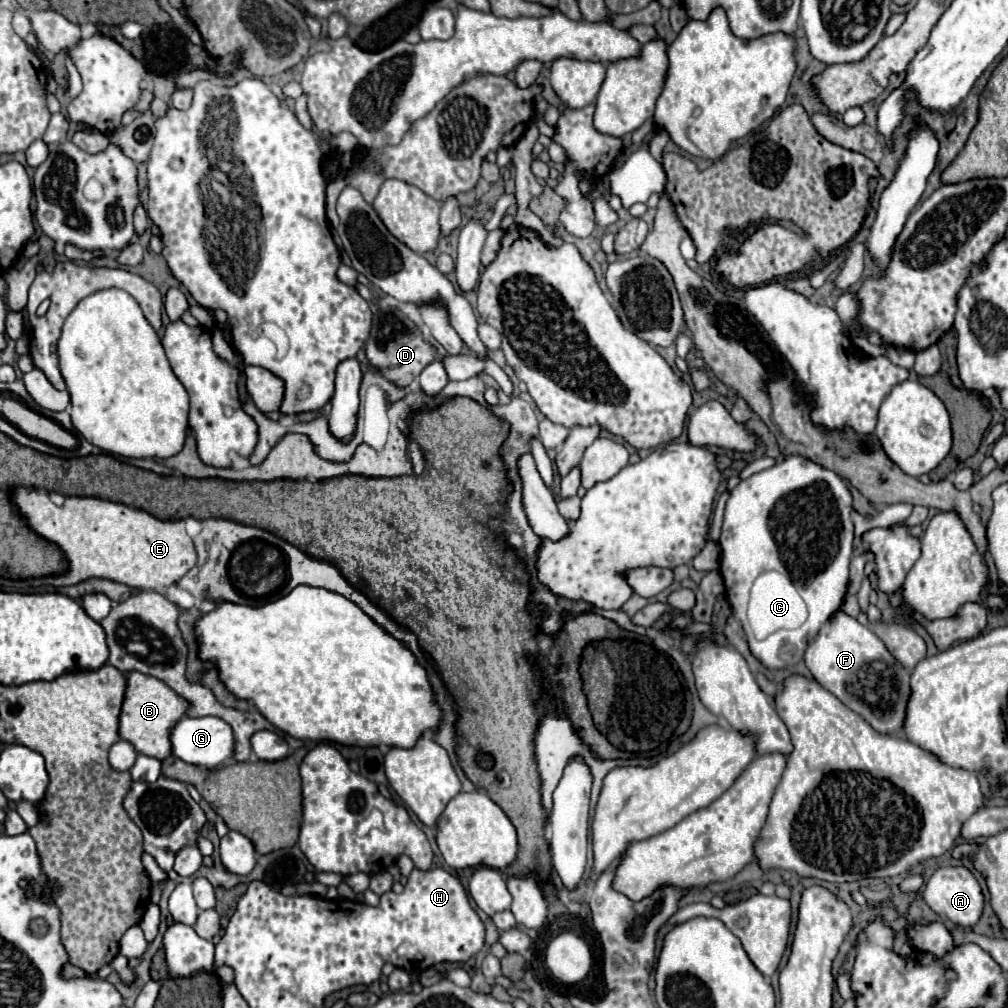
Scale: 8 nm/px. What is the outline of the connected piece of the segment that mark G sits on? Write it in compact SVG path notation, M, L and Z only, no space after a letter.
M184 716L184 718L180 718L170 730L170 742L172 742L174 756L178 756L180 760L184 760L188 764L206 766L206 768L214 768L214 766L222 764L224 760L232 758L232 754L234 754L234 738L232 738L230 726L224 720L214 718L214 716L206 716L206 718Z

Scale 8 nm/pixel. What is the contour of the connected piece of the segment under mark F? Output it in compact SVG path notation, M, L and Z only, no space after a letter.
M838 610L818 632L814 640L808 642L808 648L804 652L804 662L812 676L828 690L832 692L842 704L846 704L850 710L860 714L874 730L882 734L898 734L902 732L902 720L906 702L910 696L910 670L900 666L900 662L888 652L884 642L866 626L862 626L856 618L848 616L844 610Z

